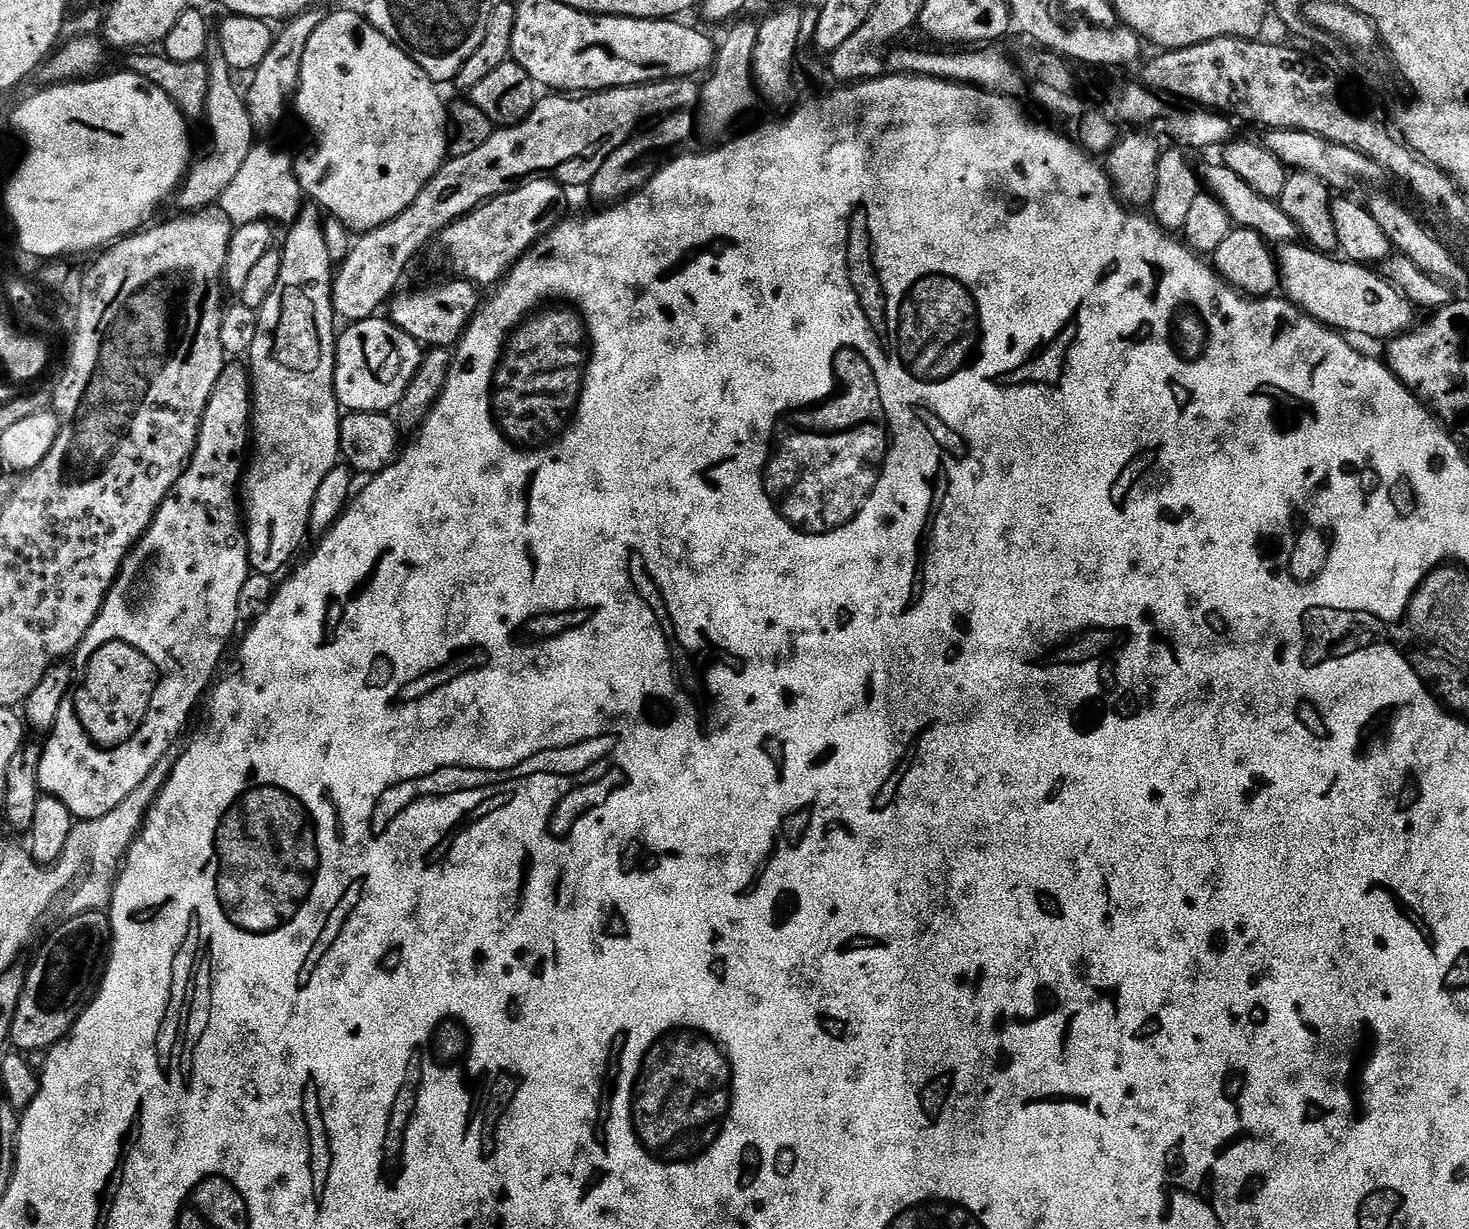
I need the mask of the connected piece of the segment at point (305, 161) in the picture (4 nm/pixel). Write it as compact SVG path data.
M333 11L329 14L318 26L318 30L314 30L314 35L306 46L306 54L302 54L300 85L296 87L294 97L294 112L300 115L305 130L312 135L312 145L294 160L296 177L305 197L319 205L329 217L340 220L352 234L372 232L398 218L398 214L402 214L402 210L406 210L406 206L410 206L410 202L414 202L414 198L422 194L426 182L430 182L430 178L434 178L445 160L449 159L448 110L445 101L440 101L440 92L436 88L439 88L437 81L431 80L422 66L418 66L418 62L411 60L397 44L390 42L390 38L386 38L386 34L378 31L361 13L360 16L356 12Z

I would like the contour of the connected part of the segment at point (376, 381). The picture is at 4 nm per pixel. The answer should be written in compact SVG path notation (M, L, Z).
M380 314L349 323L345 328L348 329L345 332L343 329L336 338L334 370L336 399L340 401L341 409L383 413L395 409L402 394L406 394L406 386L410 386L414 374L418 374L418 366L424 361L420 341Z

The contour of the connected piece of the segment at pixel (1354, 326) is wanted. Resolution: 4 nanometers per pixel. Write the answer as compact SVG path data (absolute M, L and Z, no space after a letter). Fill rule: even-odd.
M1300 242L1279 245L1278 267L1283 295L1297 308L1301 308L1309 316L1313 316L1320 323L1327 324L1329 328L1341 334L1351 334L1353 337L1369 336L1372 340L1387 342L1393 336L1401 336L1413 327L1414 306L1389 280L1385 280L1379 271L1371 267L1354 264L1347 258L1337 258L1332 254L1318 252Z

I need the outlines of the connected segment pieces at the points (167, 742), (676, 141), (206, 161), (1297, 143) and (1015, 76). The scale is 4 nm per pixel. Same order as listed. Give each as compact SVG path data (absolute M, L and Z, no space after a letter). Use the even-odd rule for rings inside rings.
M244 362L225 363L222 374L218 374L218 382L214 382L214 394L210 394L208 405L200 419L196 449L192 452L182 478L178 478L178 482L172 487L172 494L156 512L152 525L124 559L116 581L106 594L100 617L90 626L90 630L86 630L82 638L79 651L84 652L85 657L92 656L97 648L106 646L106 642L119 640L142 650L142 654L146 654L146 658L150 658L150 662L154 662L160 672L160 681L154 690L154 703L147 723L144 723L130 742L113 749L98 749L88 743L77 715L72 713L72 704L66 699L62 702L57 720L47 737L49 740L42 744L38 782L41 793L58 798L58 802L66 802L77 821L97 820L110 814L110 810L114 810L118 802L123 802L135 788L146 782L146 774L150 774L150 770L158 766L160 759L173 751L172 743L183 734L200 695L202 700L209 691L217 675L216 667L224 656L224 647L236 632L236 623L240 620L240 599L244 596L244 587L247 586L248 574L250 575L248 538L242 523L237 488L246 468L251 419L252 377L249 365Z
M672 112L669 116L651 121L647 126L636 131L622 146L618 146L618 150L614 150L614 154L610 154L610 158L606 158L602 166L598 166L598 174L594 174L586 192L589 192L600 206L611 206L627 200L632 193L639 192L647 184L649 178L661 167L665 157L683 149L680 147L692 135L696 136L697 132L698 120L692 112Z
M213 34L208 40L206 63L208 89L203 119L208 120L208 128L212 131L212 149L189 167L184 183L178 189L178 201L180 200L181 206L184 207L181 209L184 210L199 210L215 205L226 186L234 182L238 170L242 170L242 162L246 162L252 145L258 140L258 129L248 113L247 99L242 95L241 89L240 92L236 89L236 84L232 81L234 69L226 62L219 35Z
M1281 128L1267 133L1266 143L1271 152L1289 169L1318 174L1328 183L1329 189L1348 188L1351 184L1372 184L1375 180L1385 179L1384 169L1378 166L1366 154L1341 144L1332 144L1313 132L1301 132L1295 128Z
M980 46L975 50L940 50L922 52L914 48L896 48L887 53L887 67L902 76L925 76L939 80L952 80L955 84L970 84L986 92L1000 92L1015 97L1026 85L1021 69L1000 49L1000 46Z

